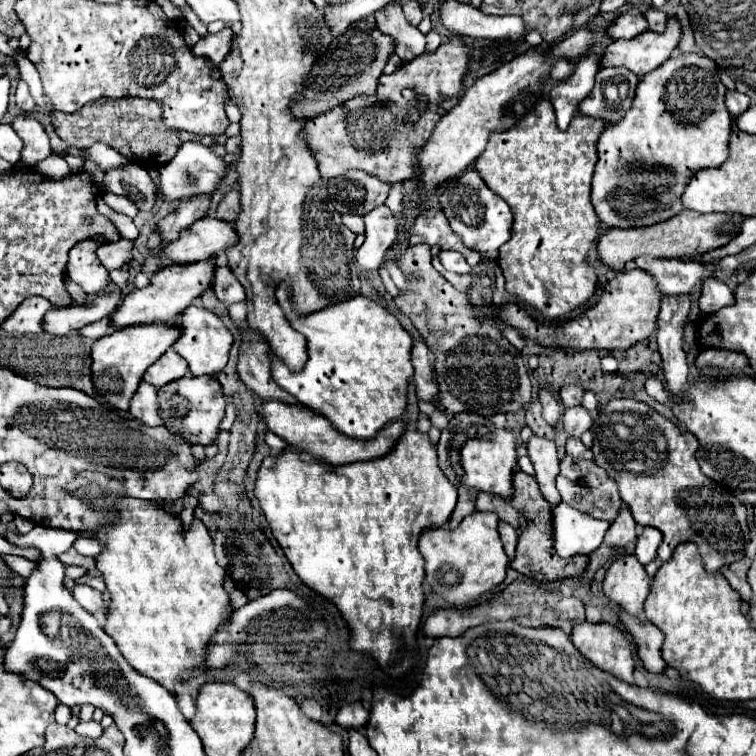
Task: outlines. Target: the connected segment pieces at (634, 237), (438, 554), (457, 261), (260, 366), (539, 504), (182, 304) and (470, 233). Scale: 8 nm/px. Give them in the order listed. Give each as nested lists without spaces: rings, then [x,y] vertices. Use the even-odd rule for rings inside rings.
[[[682,210],[678,216],[662,222],[652,224],[644,228],[608,228],[598,238],[598,258],[602,264],[606,264],[612,270],[622,272],[624,264],[630,260],[636,260],[638,256],[652,256],[652,258],[676,258],[684,262],[692,262],[696,256],[702,256],[710,250],[726,246],[734,236],[738,236],[742,228],[742,216],[740,214],[700,214],[694,210]]]
[[[474,512],[462,520],[456,530],[426,530],[420,536],[420,552],[426,560],[426,584],[454,608],[476,604],[486,592],[492,592],[506,578],[510,558],[498,536],[498,516],[492,512]],[[458,572],[458,576],[456,576]]]
[[[442,250],[438,254],[440,258],[440,264],[450,270],[450,272],[456,272],[456,274],[472,274],[472,266],[464,260],[464,256],[460,252],[452,252],[452,250]]]
[[[250,328],[242,334],[242,346],[240,346],[240,360],[238,360],[238,374],[240,380],[246,384],[246,388],[258,396],[262,402],[278,400],[284,404],[300,404],[292,394],[284,392],[282,388],[274,382],[272,378],[272,360],[270,360],[270,350],[264,338],[260,338],[256,332]]]
[[[524,472],[514,474],[514,496],[512,496],[510,504],[520,514],[524,514],[524,518],[528,520],[526,530],[520,532],[520,540],[518,540],[518,546],[516,546],[516,556],[510,562],[510,566],[516,572],[520,572],[520,574],[524,574],[532,580],[538,580],[538,582],[554,582],[554,580],[562,580],[562,578],[580,578],[590,560],[588,560],[588,556],[578,556],[574,560],[562,560],[556,554],[554,532],[552,532],[552,506],[546,504],[534,476],[528,476]]]
[[[216,256],[202,262],[194,262],[194,264],[170,264],[158,270],[150,278],[150,284],[146,288],[132,290],[124,298],[122,306],[112,314],[112,328],[118,330],[138,322],[154,322],[154,320],[174,322],[206,288],[212,286],[214,270],[216,270]]]
[[[466,170],[458,178],[446,182],[440,190],[440,206],[448,216],[452,230],[464,240],[464,244],[496,264],[492,304],[499,308],[507,303],[510,296],[506,291],[504,276],[498,265],[498,250],[504,242],[510,240],[510,228],[512,228],[510,206],[486,186],[486,182],[480,178],[476,170]]]

